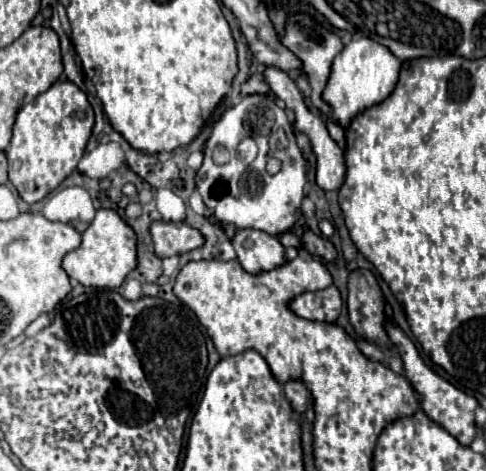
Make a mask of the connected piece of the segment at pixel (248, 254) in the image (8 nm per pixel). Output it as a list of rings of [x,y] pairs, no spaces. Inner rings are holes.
[[[241,229],[233,241],[237,259],[247,273],[271,271],[285,263],[285,247],[277,237],[257,231],[257,229]]]

